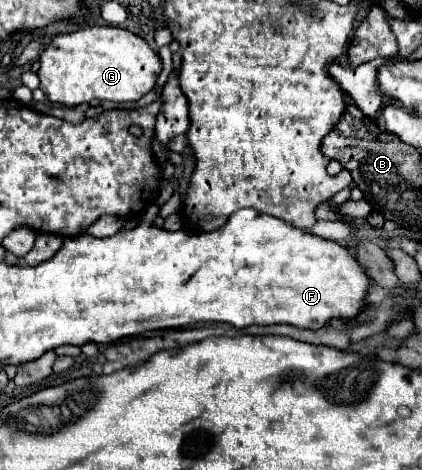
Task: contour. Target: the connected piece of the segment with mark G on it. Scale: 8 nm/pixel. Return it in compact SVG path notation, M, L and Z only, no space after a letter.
M87 26L73 34L53 36L39 56L41 90L53 104L79 106L91 100L135 102L155 88L161 60L149 44L129 30L117 26Z

